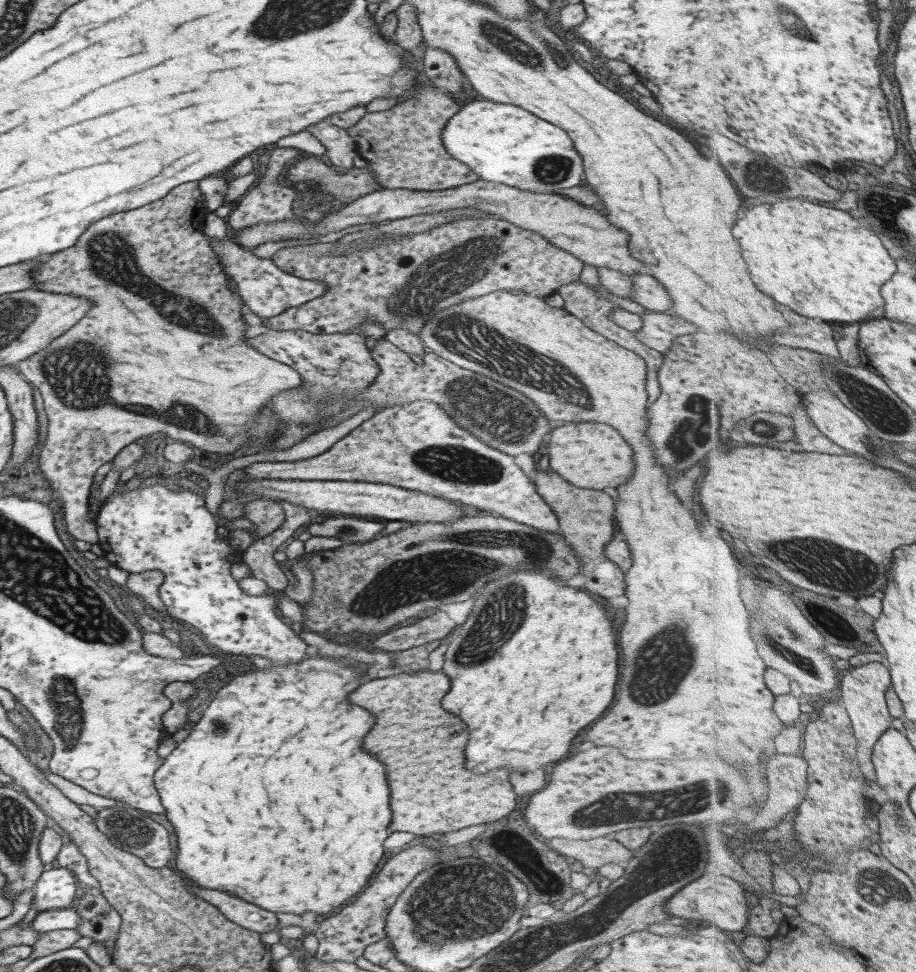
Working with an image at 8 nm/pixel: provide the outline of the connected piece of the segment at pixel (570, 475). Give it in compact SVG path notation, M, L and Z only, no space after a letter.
M577 422L577 424L565 424L559 428L553 428L547 434L545 442L549 468L557 472L561 478L565 478L569 484L577 488L615 488L631 478L633 462L631 462L631 448L623 442L623 438L605 424L593 424L593 422Z

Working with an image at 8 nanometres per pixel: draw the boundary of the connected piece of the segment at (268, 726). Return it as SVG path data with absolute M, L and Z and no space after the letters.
M313 646L308 647L306 658L297 664L280 666L273 663L272 667L251 669L243 675L235 676L215 693L215 697L209 702L199 720L191 724L187 737L167 754L153 775L154 787L164 808L164 815L177 838L176 870L191 884L207 890L217 888L219 892L226 892L272 913L331 914L335 908L339 908L339 904L345 904L349 898L355 897L355 894L367 884L381 860L382 844L387 836L387 824L391 818L387 804L389 792L385 782L385 768L381 762L361 752L359 746L363 734L373 724L373 716L363 708L345 702L345 696L359 686L363 670L353 672L353 666L345 666L348 662L321 658L315 650Z

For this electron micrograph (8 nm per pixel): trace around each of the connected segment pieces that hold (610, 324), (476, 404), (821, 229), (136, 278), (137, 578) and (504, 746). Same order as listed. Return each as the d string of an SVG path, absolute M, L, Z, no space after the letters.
M578 280L573 282L567 282L561 285L557 292L559 296L563 299L563 309L565 309L569 314L577 317L585 326L588 326L590 329L593 329L595 332L599 333L601 336L605 336L609 341L613 341L615 344L638 354L646 364L646 381L645 381L645 390L647 395L648 404L651 404L653 400L660 395L660 388L656 379L657 369L661 366L662 358L660 352L652 350L641 344L632 332L617 326L611 319L610 314L619 307L607 299L601 299L597 297L597 294L593 292L591 287L585 287L583 283L580 283Z
M375 340L370 350L371 358L378 366L378 375L363 390L356 392L330 392L327 399L314 401L319 410L327 410L339 402L338 410L355 408L351 414L379 406L379 410L395 406L396 404L425 399L438 404L456 423L467 432L476 436L482 443L489 445L496 451L504 452L509 456L527 453L537 457L537 449L541 446L543 434L549 432L547 420L539 414L539 409L533 400L524 394L507 388L501 382L491 380L487 376L465 370L448 360L427 353L423 356L423 363L417 365L411 361L400 348L393 346L389 341Z
M783 200L777 204L755 206L745 212L733 232L737 240L741 240L743 256L751 264L753 280L761 284L761 290L765 294L785 306L791 306L801 316L821 318L821 321L828 323L867 321L871 312L884 308L885 300L881 296L881 288L898 270L893 256L871 228L865 228L849 212L803 200Z
M196 181L185 182L173 187L163 198L131 211L119 211L115 214L105 216L96 220L85 228L85 232L79 235L76 243L64 251L54 252L45 256L31 272L32 288L43 292L55 292L59 294L73 294L88 298L92 305L90 309L61 336L53 339L47 347L42 348L31 357L16 363L16 370L20 376L39 390L43 400L43 408L47 416L47 435L43 445L37 452L39 469L49 482L53 497L60 501L63 508L63 520L69 536L73 540L83 540L89 544L96 543L98 536L96 526L87 519L86 501L92 476L99 466L109 462L112 458L128 444L142 440L155 433L160 433L168 439L181 443L193 444L202 451L209 453L222 452L223 454L234 453L240 446L247 446L249 442L249 426L251 418L259 416L259 410L265 408L267 398L277 398L281 393L295 393L298 391L302 380L287 364L281 364L263 356L255 348L246 344L249 339L245 338L244 318L248 316L243 302L240 300L235 289L227 286L225 273L221 271L217 256L215 256L210 244L202 233L201 221L207 214L202 200L202 194L197 188Z
M149 570L149 572L141 572L141 574L129 574L124 586L135 593L151 610L157 611L158 614L167 613L157 593L163 580L164 576L157 570Z
M539 569L516 570L515 573L501 577L501 579L490 581L478 590L475 595L477 600L471 606L471 611L469 611L465 622L459 625L457 637L447 645L442 673L450 679L450 688L449 692L441 698L441 708L445 708L447 712L451 712L453 716L457 716L459 720L463 720L467 724L469 740L465 744L465 768L475 772L475 774L497 770L497 768L505 768L507 772L517 772L517 774L533 772L537 768L541 770L547 764L561 760L567 754L571 740L587 724L597 720L599 714L609 706L609 702L613 698L613 688L615 688L615 682L617 682L617 650L615 650L615 630L611 626L611 618L609 618L609 614L605 614L605 606L590 597L590 593L587 594L574 587L559 586L558 582L557 577L541 573Z

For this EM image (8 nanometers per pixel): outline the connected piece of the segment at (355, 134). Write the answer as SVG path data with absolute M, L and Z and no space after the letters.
M424 76L417 84L413 98L389 110L365 114L345 130L354 140L356 154L366 160L376 183L383 189L438 191L481 179L465 164L449 156L440 139L446 120L459 110L460 106L454 101L456 96L435 89Z

